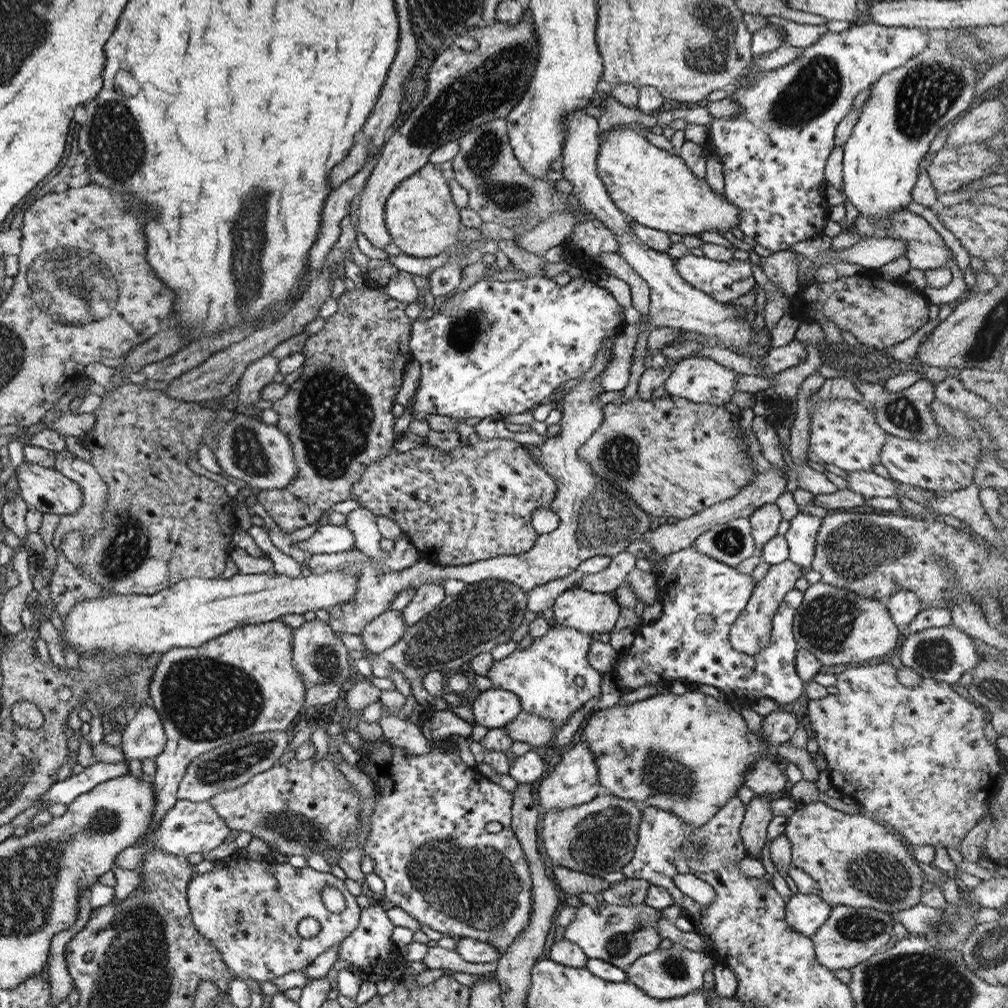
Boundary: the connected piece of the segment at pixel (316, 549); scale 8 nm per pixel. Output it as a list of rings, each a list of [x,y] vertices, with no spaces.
[[[344,525],[319,526],[307,540],[300,540],[293,544],[302,552],[314,554],[334,554],[348,551],[355,547],[354,534]]]

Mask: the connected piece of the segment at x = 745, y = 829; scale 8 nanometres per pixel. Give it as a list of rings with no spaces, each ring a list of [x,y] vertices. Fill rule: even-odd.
[[[756,796],[745,807],[746,812],[740,825],[739,832],[746,846],[748,857],[762,858],[762,848],[768,841],[767,827],[774,817],[768,800]]]

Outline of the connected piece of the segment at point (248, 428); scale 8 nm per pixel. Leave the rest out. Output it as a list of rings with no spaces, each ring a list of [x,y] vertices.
[[[236,409],[234,418],[226,422],[226,425],[220,430],[218,447],[212,452],[224,472],[244,480],[250,487],[260,488],[261,491],[286,488],[298,476],[298,465],[294,461],[294,450],[286,434],[282,433],[276,425],[252,419],[249,413],[239,409]]]

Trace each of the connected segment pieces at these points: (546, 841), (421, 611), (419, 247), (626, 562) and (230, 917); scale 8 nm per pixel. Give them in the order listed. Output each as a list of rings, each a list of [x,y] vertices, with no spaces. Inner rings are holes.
[[[611,795],[597,796],[586,804],[544,811],[542,813],[542,846],[553,864],[603,877],[621,870],[630,862],[638,842],[638,824],[642,818],[640,805]]]
[[[424,583],[416,588],[416,595],[402,610],[404,622],[412,626],[428,616],[444,599],[446,593],[442,583]]]
[[[428,163],[417,174],[406,178],[388,198],[385,224],[402,253],[414,258],[434,257],[454,248],[459,241],[462,230],[459,210],[440,168]]]
[[[628,551],[620,552],[611,557],[608,568],[586,575],[582,578],[581,586],[596,593],[611,594],[616,588],[620,587],[626,575],[636,568],[636,560],[640,554]]]
[[[243,852],[231,855],[215,863],[214,868],[206,873],[197,873],[190,878],[186,898],[194,927],[200,934],[212,941],[212,945],[222,953],[224,963],[230,967],[236,977],[252,985],[284,976],[288,972],[301,970],[314,962],[314,959],[330,947],[341,943],[346,936],[358,927],[361,908],[344,884],[344,880],[330,872],[320,872],[312,867],[301,869],[290,863],[277,863],[271,859],[255,860],[247,858]],[[332,886],[342,892],[346,908],[336,914],[330,912],[322,902],[322,888]],[[303,918],[315,918],[320,923],[320,931],[311,938],[304,938],[298,933],[298,925]]]

